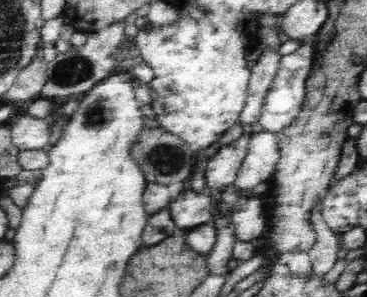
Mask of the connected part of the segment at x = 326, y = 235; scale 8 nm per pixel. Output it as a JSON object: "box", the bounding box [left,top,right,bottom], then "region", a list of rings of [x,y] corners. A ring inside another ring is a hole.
{"box":[309,198,339,275],"region":[[[322,198],[311,209],[311,222],[317,232],[317,241],[309,250],[312,270],[319,275],[325,275],[339,259],[337,256],[339,236],[335,234],[322,217]]]}

